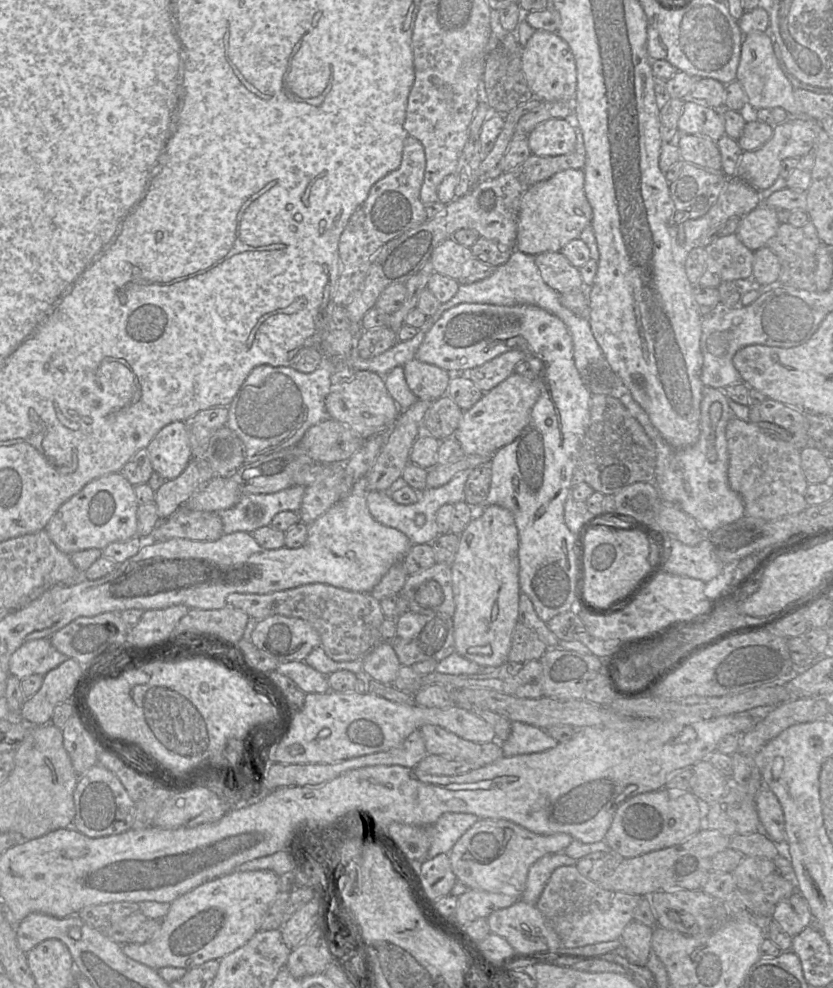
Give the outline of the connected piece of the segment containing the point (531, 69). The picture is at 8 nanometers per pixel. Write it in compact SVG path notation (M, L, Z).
M536 30L522 48L522 70L534 97L542 102L572 101L576 94L577 71L573 53L556 32Z

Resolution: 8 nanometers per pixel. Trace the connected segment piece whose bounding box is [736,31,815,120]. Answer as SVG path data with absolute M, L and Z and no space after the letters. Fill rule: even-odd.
M756 31L744 35L736 80L747 94L754 114L759 109L780 107L787 111L790 117L815 120L804 112L801 103L795 99L794 87L778 64L769 32Z

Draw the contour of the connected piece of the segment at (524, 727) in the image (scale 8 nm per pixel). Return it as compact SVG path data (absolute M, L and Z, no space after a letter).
M511 722L511 731L506 741L501 743L505 757L544 752L554 748L558 742L536 726L522 722Z

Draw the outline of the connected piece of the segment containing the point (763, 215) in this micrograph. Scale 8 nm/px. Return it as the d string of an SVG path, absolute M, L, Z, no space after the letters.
M760 204L753 211L741 217L736 234L750 250L756 251L766 246L780 225L777 210Z

